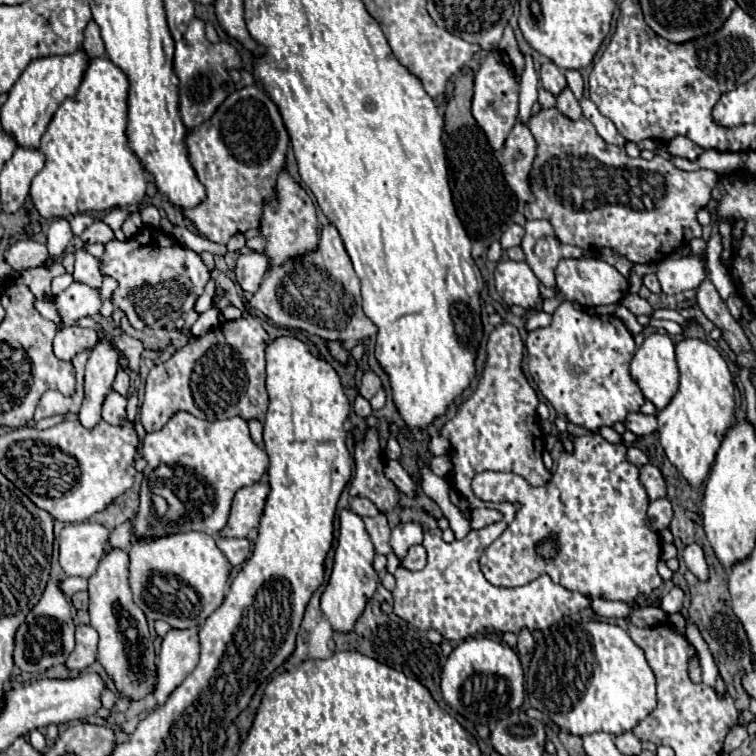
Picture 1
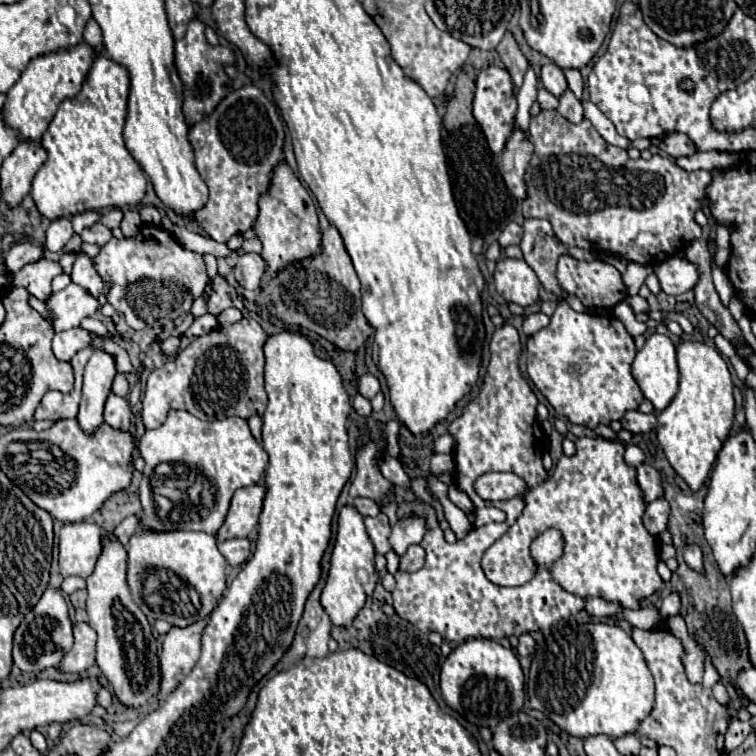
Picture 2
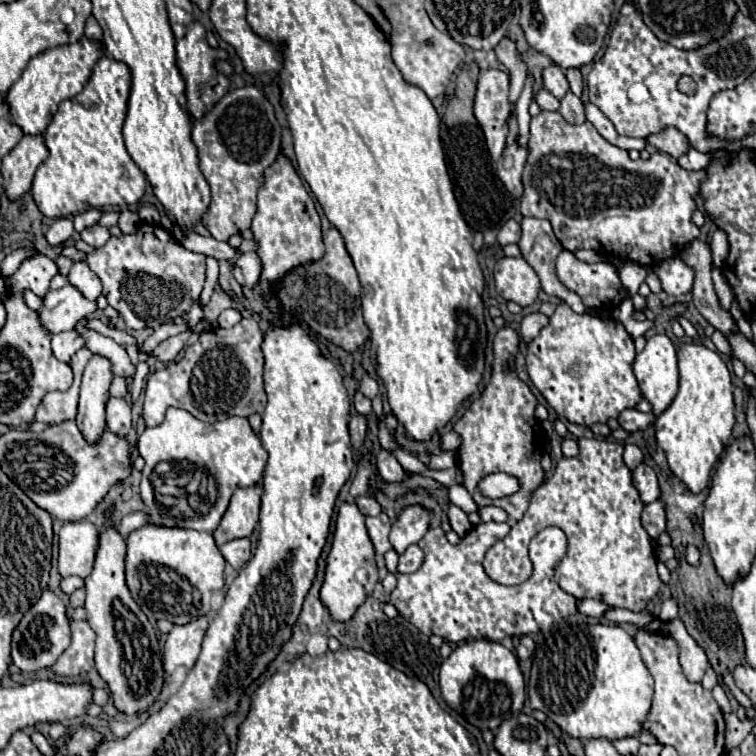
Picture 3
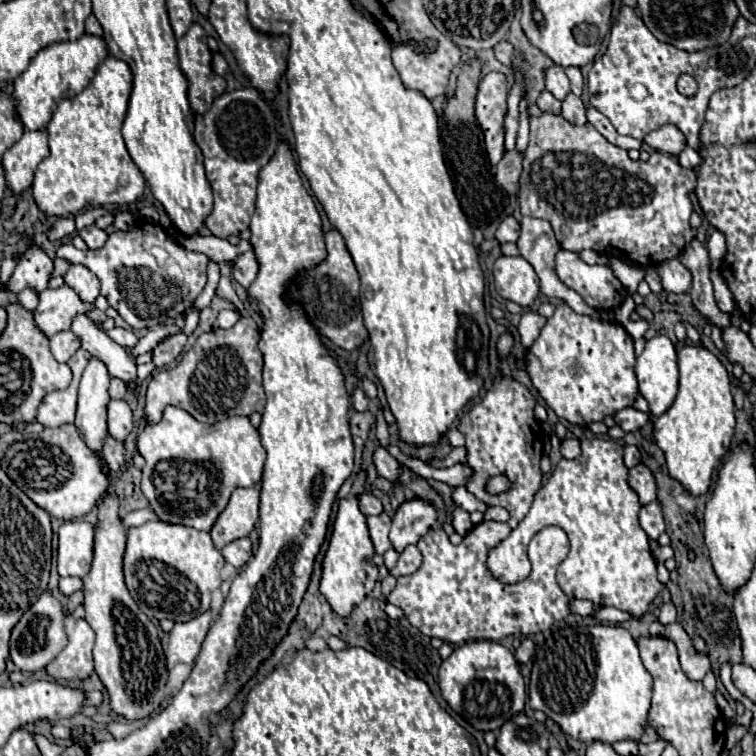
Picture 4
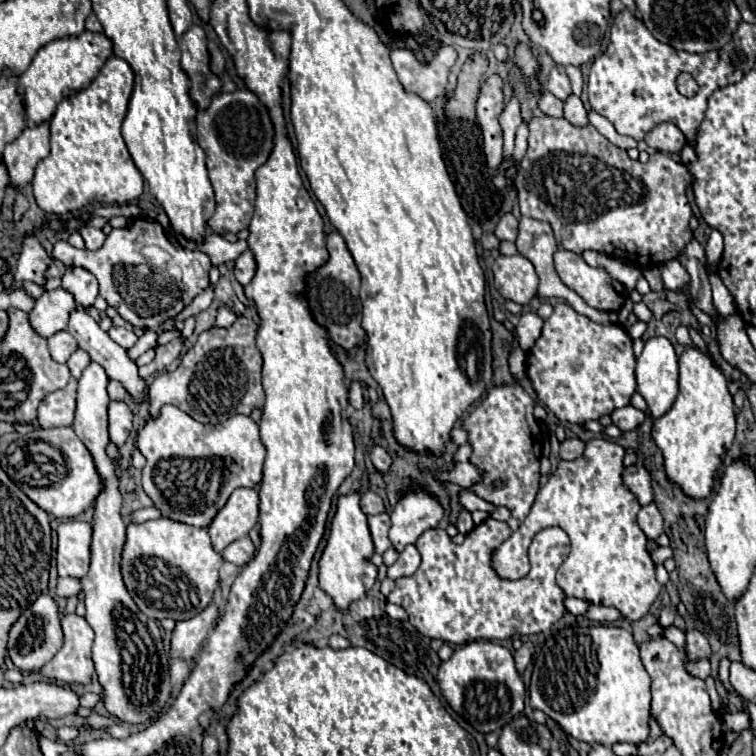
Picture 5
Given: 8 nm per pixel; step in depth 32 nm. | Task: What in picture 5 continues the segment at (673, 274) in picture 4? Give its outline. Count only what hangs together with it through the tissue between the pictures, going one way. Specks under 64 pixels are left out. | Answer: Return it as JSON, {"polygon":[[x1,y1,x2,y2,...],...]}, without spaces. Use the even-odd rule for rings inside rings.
{"polygon":[[678,260,664,262,660,266,660,274,662,274,662,282,664,282,666,290,680,292,680,290,686,290,690,286,690,276,688,276,686,268]]}

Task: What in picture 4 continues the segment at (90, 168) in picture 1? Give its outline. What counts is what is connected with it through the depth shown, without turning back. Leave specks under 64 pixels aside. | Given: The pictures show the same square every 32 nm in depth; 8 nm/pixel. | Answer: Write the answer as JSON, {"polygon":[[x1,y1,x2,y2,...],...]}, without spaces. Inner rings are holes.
{"polygon":[[108,56,96,68,90,84,72,100,60,102,48,124,50,156,44,158,34,174,32,190,38,208,46,216,70,216,86,208,134,204,146,186,146,180,130,158,120,128,132,90,132,72,126,62]]}

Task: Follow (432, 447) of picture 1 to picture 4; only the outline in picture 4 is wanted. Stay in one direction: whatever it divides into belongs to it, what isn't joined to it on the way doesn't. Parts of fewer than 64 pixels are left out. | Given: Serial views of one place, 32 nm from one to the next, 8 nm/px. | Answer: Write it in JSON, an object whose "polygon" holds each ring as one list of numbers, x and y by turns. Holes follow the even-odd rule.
{"polygon":[[452,426,445,434,445,439,453,447,460,447,465,445,464,435,457,429,456,426]]}

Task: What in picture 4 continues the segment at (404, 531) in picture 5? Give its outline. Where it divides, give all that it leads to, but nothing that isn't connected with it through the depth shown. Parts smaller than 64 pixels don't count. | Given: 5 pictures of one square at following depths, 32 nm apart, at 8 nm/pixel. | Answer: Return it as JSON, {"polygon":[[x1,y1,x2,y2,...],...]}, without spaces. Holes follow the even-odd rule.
{"polygon":[[422,500,404,502,392,518,390,542,394,550,404,552,408,544,416,544,436,522,436,516,438,516,436,508]]}

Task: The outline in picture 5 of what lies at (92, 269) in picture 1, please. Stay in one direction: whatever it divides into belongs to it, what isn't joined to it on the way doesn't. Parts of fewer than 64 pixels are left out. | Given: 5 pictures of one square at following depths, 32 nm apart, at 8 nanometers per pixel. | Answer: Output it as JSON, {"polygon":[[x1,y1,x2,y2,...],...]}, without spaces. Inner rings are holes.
{"polygon":[[70,266,66,270,66,274,62,276,62,288,72,292,76,302,80,302,84,308,92,306,98,296,96,276,80,266]]}

